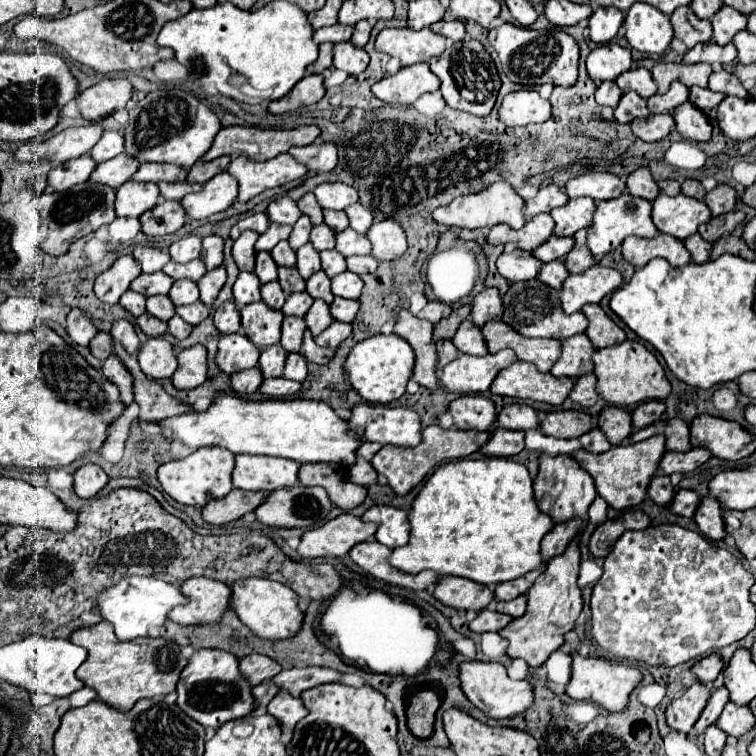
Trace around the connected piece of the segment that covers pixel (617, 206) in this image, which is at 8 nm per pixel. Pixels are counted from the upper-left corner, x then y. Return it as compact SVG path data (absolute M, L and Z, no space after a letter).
M623 194L619 198L603 200L597 204L597 210L593 216L593 226L589 228L589 234L587 234L587 244L595 256L603 256L607 252L615 250L627 236L653 238L657 232L659 230L655 228L653 220L651 220L651 202L647 202L645 198L631 198L631 194Z

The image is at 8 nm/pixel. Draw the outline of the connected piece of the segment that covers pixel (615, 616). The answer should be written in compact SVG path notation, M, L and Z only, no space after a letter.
M659 524L659 526L649 526L647 530L627 530L623 536L619 536L619 540L611 548L611 552L605 556L603 576L593 586L593 592L591 592L591 636L603 650L611 652L615 658L645 662L649 666L671 668L671 666L677 666L681 662L699 658L705 652L709 652L711 648L717 650L717 648L729 646L729 644L733 644L733 642L737 642L749 634L749 630L755 626L755 604L749 600L749 590L753 584L755 584L753 574L743 568L739 558L735 558L729 550L711 544L707 538L703 538L697 532L691 532L691 530L681 528L677 524Z

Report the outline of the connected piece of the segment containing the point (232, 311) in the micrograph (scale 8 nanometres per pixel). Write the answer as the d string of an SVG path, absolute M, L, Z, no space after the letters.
M233 300L223 302L217 310L215 310L215 326L219 328L219 332L223 334L233 334L241 330L241 322L239 322L239 308L235 306Z

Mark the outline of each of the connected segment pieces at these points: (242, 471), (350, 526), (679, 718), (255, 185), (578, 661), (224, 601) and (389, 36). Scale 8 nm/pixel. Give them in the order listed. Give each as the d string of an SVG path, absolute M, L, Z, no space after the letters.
M235 456L233 486L241 490L277 490L297 484L299 464L287 458L271 456Z
M341 514L315 530L307 530L301 538L297 554L301 558L345 556L357 542L369 540L373 534L375 524L363 522L353 514Z
M695 682L693 686L689 686L685 690L685 694L677 700L673 700L669 704L669 708L665 710L665 716L667 716L667 726L671 730L677 730L677 732L691 732L691 728L695 726L699 714L703 712L707 700L709 700L709 686L701 684L701 682Z
M279 154L265 162L255 162L245 156L233 158L227 172L239 182L239 202L247 202L267 188L277 188L307 174L307 168L299 164L291 154Z
M573 654L573 676L567 686L567 694L573 700L591 700L597 702L607 712L625 712L629 706L631 692L641 684L643 674L637 668L623 666L623 664L611 664L601 658L583 658L579 654Z
M191 578L187 582L181 584L183 594L189 598L189 604L185 606L177 606L175 610L171 610L169 620L177 622L177 624L219 624L221 618L225 616L227 610L231 610L231 588L223 582L211 580L211 578Z
M385 28L379 32L377 40L375 40L375 48L379 52L385 52L389 56L395 56L401 60L401 66L411 66L417 62L429 62L431 56L439 56L445 48L447 48L447 38L443 38L441 34L431 32L429 28L423 30L411 30L411 28Z

